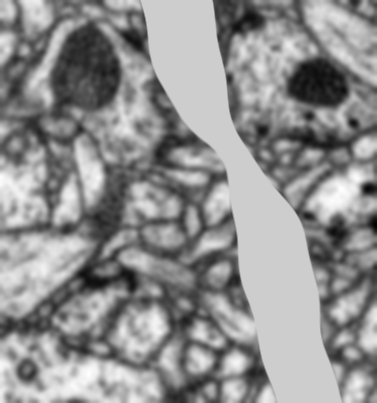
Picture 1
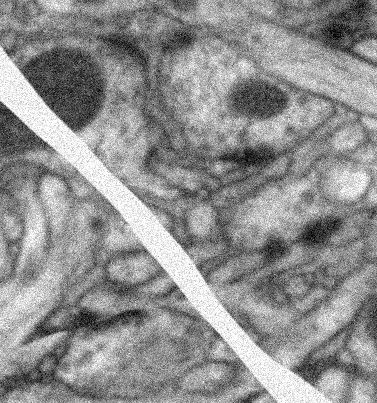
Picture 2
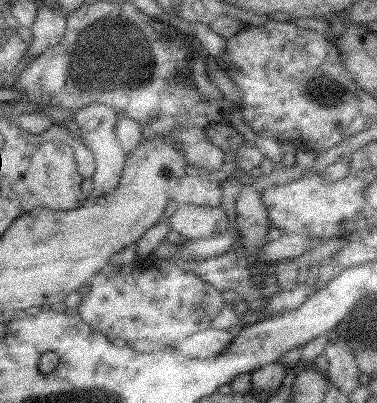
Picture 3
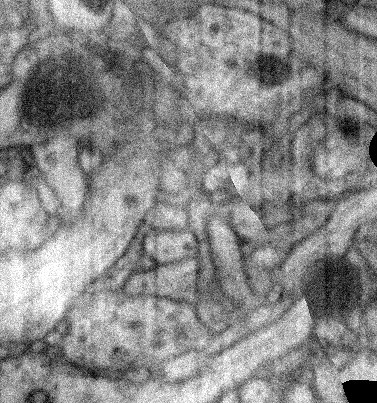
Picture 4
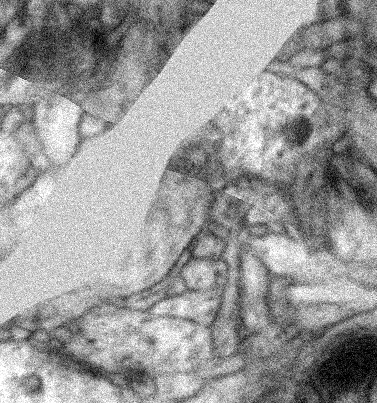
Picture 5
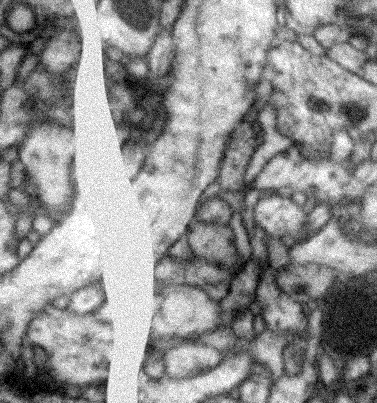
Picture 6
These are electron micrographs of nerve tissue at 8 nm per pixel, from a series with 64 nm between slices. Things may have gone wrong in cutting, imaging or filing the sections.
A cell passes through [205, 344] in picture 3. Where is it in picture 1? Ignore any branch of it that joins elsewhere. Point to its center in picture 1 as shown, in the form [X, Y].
[198, 362]

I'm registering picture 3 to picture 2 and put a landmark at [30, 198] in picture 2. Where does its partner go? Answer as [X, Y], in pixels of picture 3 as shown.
[105, 139]

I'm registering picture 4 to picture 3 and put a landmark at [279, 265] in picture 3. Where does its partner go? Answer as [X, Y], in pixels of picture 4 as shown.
[253, 280]

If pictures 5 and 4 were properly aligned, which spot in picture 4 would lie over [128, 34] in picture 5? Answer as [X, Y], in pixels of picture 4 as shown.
[142, 58]

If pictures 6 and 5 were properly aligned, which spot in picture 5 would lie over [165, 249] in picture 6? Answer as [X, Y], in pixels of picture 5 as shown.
[174, 258]

